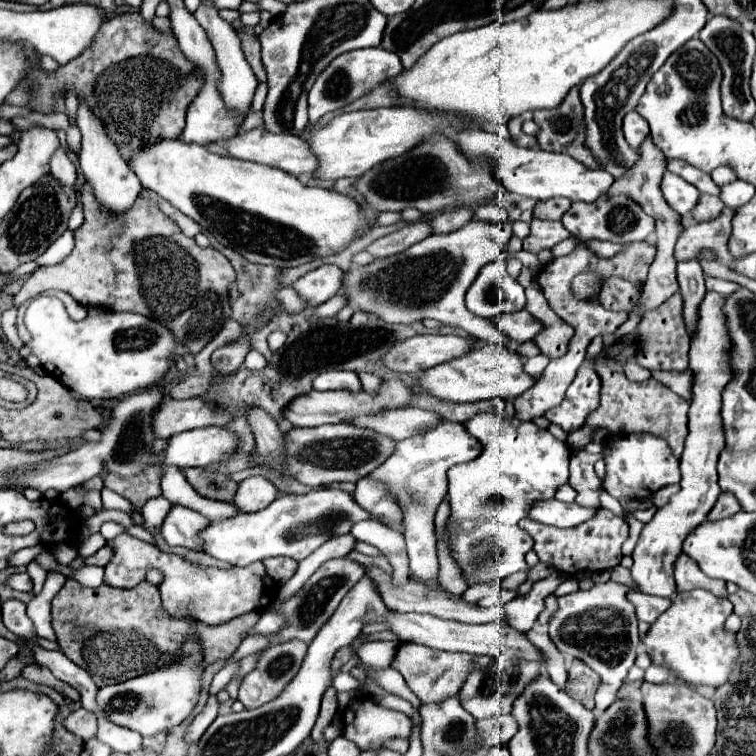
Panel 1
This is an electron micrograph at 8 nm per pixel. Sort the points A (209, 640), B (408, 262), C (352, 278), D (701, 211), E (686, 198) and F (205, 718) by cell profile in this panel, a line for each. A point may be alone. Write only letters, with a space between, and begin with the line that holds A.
A
B C
D
E
F

